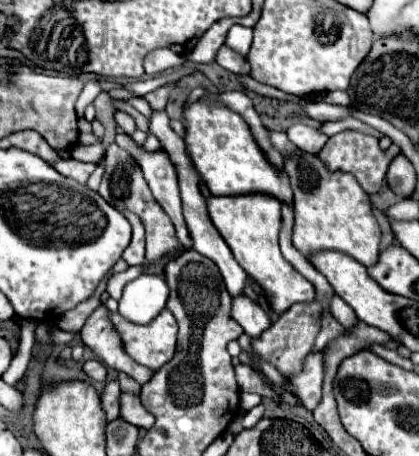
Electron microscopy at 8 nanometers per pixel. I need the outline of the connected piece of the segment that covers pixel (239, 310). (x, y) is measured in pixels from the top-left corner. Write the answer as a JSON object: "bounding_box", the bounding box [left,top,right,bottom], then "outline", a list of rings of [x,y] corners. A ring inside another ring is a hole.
{"bounding_box":[231,296,271,338],"outline":[[[247,296],[233,298],[231,314],[243,326],[243,330],[249,338],[261,336],[261,332],[265,332],[271,326],[267,312],[261,306],[257,306],[253,300],[249,300]]]}

